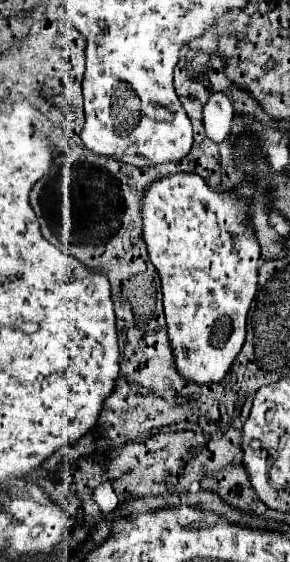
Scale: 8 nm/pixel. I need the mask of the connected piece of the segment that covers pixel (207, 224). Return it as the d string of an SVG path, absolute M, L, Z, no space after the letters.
M174 173L152 181L140 201L142 235L148 257L160 275L164 316L176 371L180 371L180 377L190 383L222 383L244 345L246 317L256 293L256 273L260 257L260 247L256 243L256 235L250 227L248 217L250 199L252 187L248 185L240 185L230 193L220 193L212 191L196 173Z

